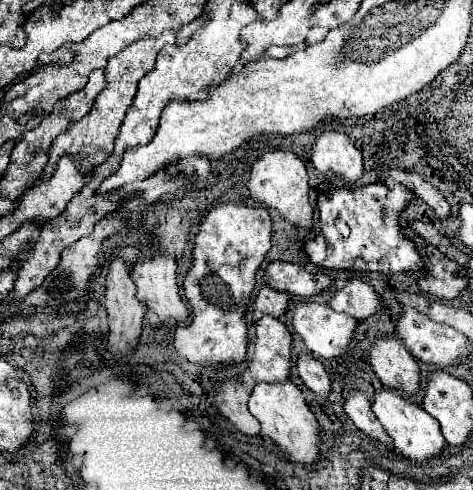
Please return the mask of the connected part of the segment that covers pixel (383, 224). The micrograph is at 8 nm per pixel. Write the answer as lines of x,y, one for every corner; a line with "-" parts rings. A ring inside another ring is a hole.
371,183
365,187
353,189
333,189
329,195
319,195
317,205
321,211
319,223
321,231
315,239
305,239
305,253
315,265
327,269
359,269
359,271
415,271
421,269
421,257
415,251
415,245
401,233
399,213
413,199
413,193
397,183
389,189
383,183
-
335,219
341,219
349,225
351,235
345,239
337,227

